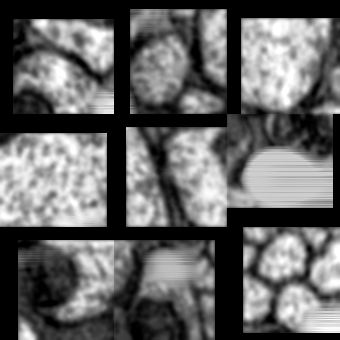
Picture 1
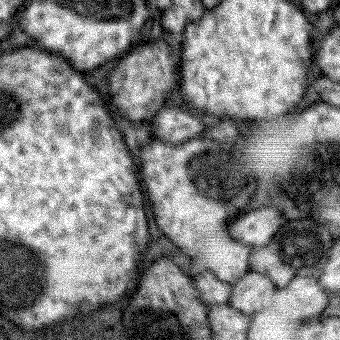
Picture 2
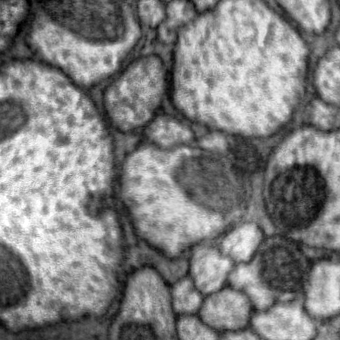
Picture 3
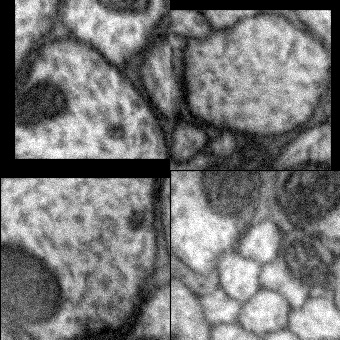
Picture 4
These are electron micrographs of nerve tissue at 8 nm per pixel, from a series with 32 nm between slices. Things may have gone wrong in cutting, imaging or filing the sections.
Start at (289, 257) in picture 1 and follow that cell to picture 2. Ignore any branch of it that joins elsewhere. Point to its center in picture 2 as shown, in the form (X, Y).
(255, 292)

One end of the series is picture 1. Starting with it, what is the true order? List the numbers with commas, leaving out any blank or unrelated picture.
1, 2, 4, 3

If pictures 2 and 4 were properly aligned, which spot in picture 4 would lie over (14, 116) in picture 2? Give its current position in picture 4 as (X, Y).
(60, 110)

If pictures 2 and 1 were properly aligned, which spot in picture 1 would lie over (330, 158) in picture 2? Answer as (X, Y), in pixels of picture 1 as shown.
(309, 119)

